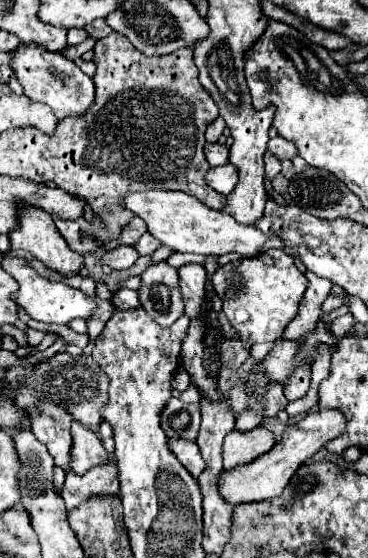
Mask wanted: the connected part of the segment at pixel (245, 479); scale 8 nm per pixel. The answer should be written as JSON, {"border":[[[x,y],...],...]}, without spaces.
{"border":[[[318,410],[318,412],[308,412],[302,422],[292,424],[284,430],[282,440],[266,454],[258,456],[254,462],[236,466],[232,470],[222,470],[220,480],[218,480],[218,492],[228,504],[246,504],[246,502],[264,502],[272,500],[278,494],[282,494],[284,486],[288,480],[294,476],[294,472],[304,464],[308,458],[312,458],[324,442],[336,438],[342,434],[342,428],[346,426],[346,420],[338,410]]]}

